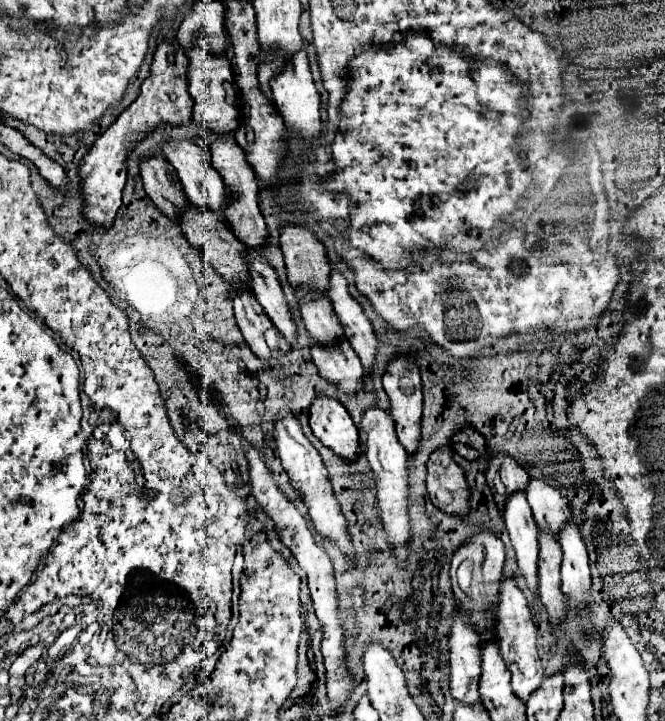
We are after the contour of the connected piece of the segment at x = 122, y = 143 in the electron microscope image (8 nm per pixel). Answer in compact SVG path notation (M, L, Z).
M160 42L158 50L154 54L152 72L142 82L140 96L136 102L124 110L118 120L96 140L96 144L90 148L90 152L80 162L80 176L84 180L84 216L100 226L110 228L114 222L114 216L122 204L122 188L126 184L126 158L130 152L142 142L150 132L154 132L160 124L172 124L172 126L186 126L192 120L194 114L194 100L188 92L188 58L186 52L174 42Z

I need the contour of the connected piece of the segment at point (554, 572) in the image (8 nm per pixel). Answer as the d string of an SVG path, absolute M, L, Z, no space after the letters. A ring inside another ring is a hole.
M546 530L538 532L538 544L540 544L540 556L538 556L540 598L550 614L550 620L558 622L566 614L566 604L564 604L564 596L560 590L562 550L560 550L560 544L554 538L554 534L546 532Z

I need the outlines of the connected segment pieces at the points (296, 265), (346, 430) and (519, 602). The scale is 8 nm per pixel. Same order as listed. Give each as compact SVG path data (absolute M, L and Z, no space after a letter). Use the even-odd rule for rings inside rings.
M280 224L278 232L290 284L310 284L312 288L326 292L330 264L324 244L304 226Z
M318 394L310 404L310 428L322 444L332 448L338 456L346 460L356 460L358 430L348 414L348 410L326 394Z
M504 576L500 580L500 590L498 590L498 602L496 602L496 616L498 616L498 638L500 638L500 648L502 656L512 672L512 688L518 692L518 698L528 700L530 692L534 692L542 680L544 680L544 670L542 662L536 650L536 626L528 608L528 602L522 594L522 590L516 584L514 576Z

